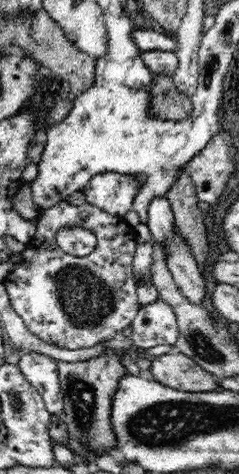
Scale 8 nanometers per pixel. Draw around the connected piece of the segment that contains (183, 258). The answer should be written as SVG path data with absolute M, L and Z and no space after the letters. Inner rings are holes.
M176 226L172 231L172 235L166 237L163 249L166 265L182 295L192 303L200 305L202 299L206 297L204 277L189 243Z

